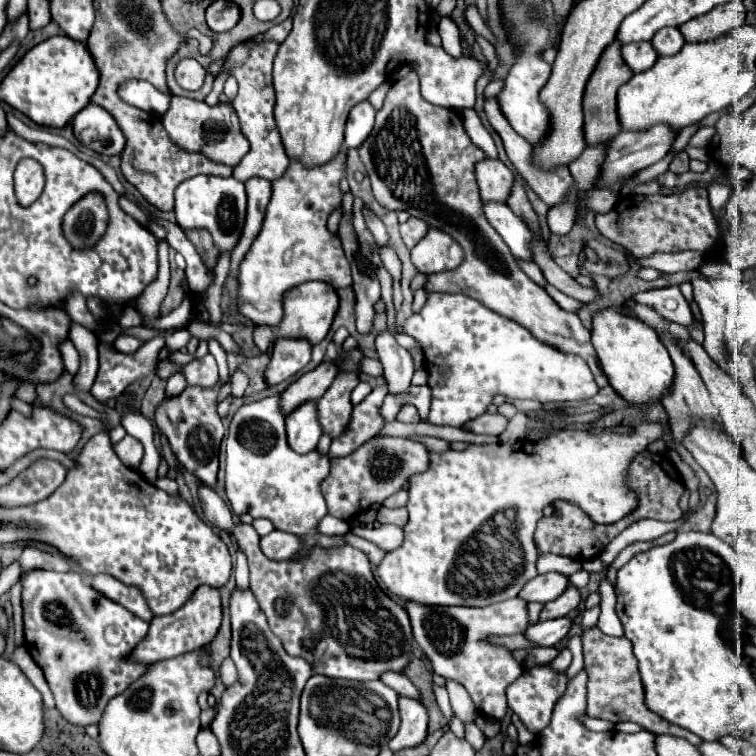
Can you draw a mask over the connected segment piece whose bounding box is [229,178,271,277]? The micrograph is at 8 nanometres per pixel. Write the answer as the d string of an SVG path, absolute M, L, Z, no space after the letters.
M251 178L245 182L247 188L247 220L245 220L245 228L241 232L239 244L233 248L233 256L231 256L231 263L229 273L237 277L239 273L239 266L243 256L247 254L249 246L253 244L253 236L259 234L263 218L265 218L265 208L271 200L271 182L263 180L263 178Z

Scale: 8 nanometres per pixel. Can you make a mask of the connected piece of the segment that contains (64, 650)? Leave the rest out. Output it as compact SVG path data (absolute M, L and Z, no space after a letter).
M45 570L27 572L23 578L23 620L27 626L25 630L27 650L35 660L35 664L43 670L59 712L71 724L77 726L97 724L107 702L113 696L125 692L129 684L133 684L149 670L149 664L129 660L129 654L147 636L149 624L139 616L131 614L121 604L115 604L109 598L95 592L77 572L65 572L65 574Z

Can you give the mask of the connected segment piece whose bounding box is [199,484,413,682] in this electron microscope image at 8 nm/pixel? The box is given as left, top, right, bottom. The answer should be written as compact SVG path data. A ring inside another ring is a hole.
M199 484L199 500L205 518L217 526L219 530L229 532L239 550L247 556L249 572L251 572L251 592L259 602L259 608L267 616L269 628L275 632L275 636L281 638L285 650L291 656L305 658L315 674L325 674L331 678L347 678L347 680L379 680L379 676L387 670L403 672L407 666L407 654L411 652L411 624L409 616L393 598L389 598L377 584L371 572L371 564L367 556L353 548L333 548L333 550L321 550L315 548L311 554L303 560L281 560L273 562L269 560L261 548L259 548L259 536L253 530L253 526L247 524L235 524L231 520L231 512L227 504L205 484Z

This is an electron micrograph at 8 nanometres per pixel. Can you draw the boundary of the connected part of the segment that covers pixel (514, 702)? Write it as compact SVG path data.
M535 666L531 670L525 670L525 674L507 688L507 704L521 718L523 726L529 732L539 734L543 728L547 728L547 724L551 720L551 710L553 710L555 702L565 694L565 688L567 688L565 674L553 672L549 666Z

